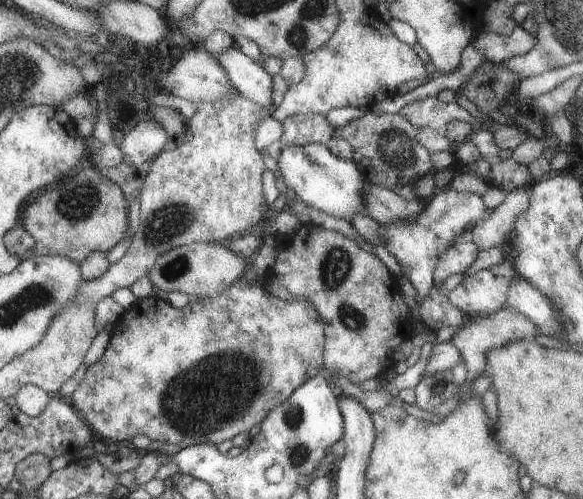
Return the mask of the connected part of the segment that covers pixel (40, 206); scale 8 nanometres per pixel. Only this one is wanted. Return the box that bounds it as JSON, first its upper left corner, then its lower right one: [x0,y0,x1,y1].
[19,165,128,263]

